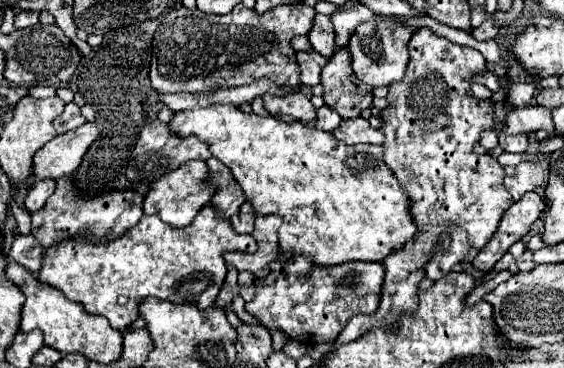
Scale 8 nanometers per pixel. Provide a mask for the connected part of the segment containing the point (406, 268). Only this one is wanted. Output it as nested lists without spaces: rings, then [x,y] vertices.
[[[421,28],[411,36],[409,42],[409,66],[403,76],[403,80],[389,86],[387,94],[387,108],[381,110],[381,132],[385,136],[383,142],[383,162],[391,172],[395,172],[395,178],[399,180],[403,192],[411,200],[411,220],[417,224],[417,236],[403,248],[393,250],[387,260],[383,260],[385,266],[385,284],[383,284],[383,296],[381,304],[375,314],[357,314],[353,316],[343,332],[337,336],[337,340],[331,346],[331,352],[341,348],[343,344],[349,344],[363,334],[375,330],[375,328],[389,328],[395,332],[399,328],[399,322],[403,316],[413,314],[419,306],[419,284],[425,278],[425,264],[431,260],[433,252],[439,246],[439,236],[443,232],[451,232],[453,228],[463,228],[467,232],[469,244],[477,250],[481,250],[493,232],[499,226],[499,220],[503,212],[513,204],[511,196],[507,194],[503,186],[505,170],[499,166],[499,162],[491,156],[479,156],[473,152],[473,148],[479,144],[479,138],[485,130],[495,130],[497,116],[493,110],[491,100],[479,100],[471,94],[471,82],[477,74],[481,74],[487,68],[487,60],[481,52],[453,44],[445,38],[435,36],[429,28]]]

